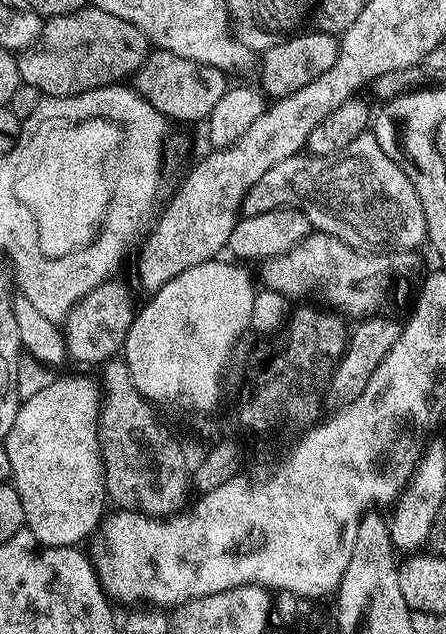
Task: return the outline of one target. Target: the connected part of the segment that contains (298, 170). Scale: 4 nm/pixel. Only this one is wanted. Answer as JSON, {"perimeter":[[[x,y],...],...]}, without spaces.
{"perimeter":[[[371,133],[354,138],[346,148],[330,156],[301,153],[286,161],[278,161],[278,165],[269,169],[250,189],[250,193],[246,193],[240,206],[245,216],[281,209],[301,211],[317,232],[340,239],[353,251],[412,253],[415,247],[425,246],[428,237],[426,217],[422,213],[422,201],[416,192],[413,176],[408,176],[384,152],[383,145]]]}

